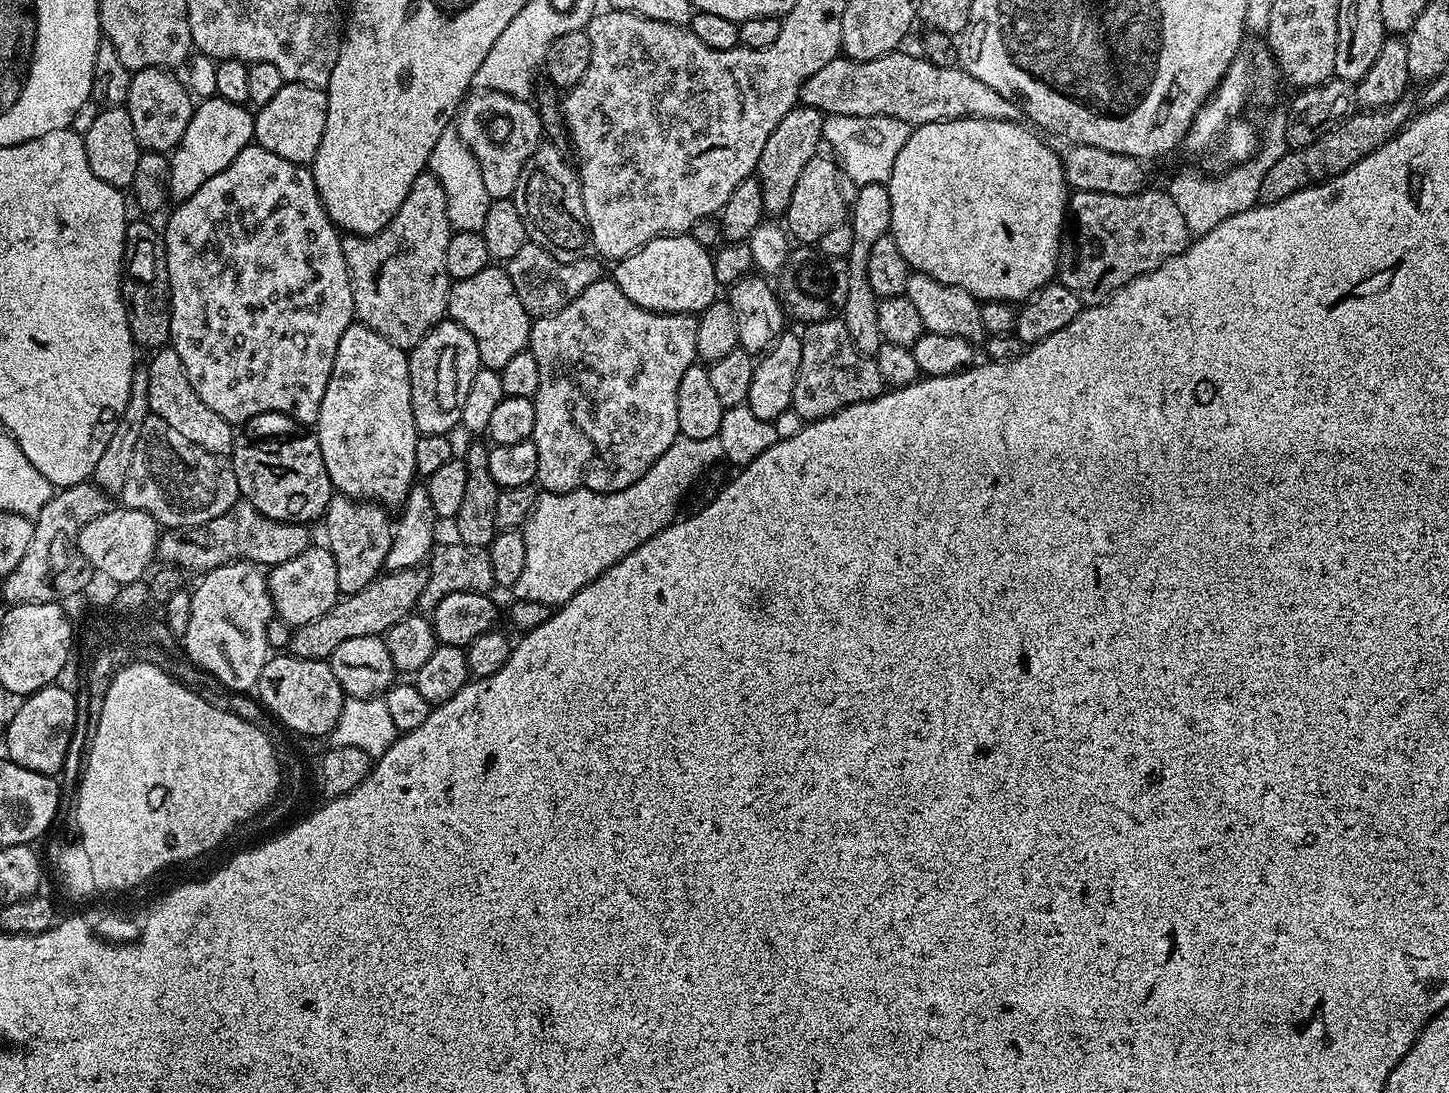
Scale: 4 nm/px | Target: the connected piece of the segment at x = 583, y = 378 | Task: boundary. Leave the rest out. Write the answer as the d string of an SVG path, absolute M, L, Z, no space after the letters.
M622 290L618 292L588 292L582 294L566 306L566 312L560 310L556 315L537 317L531 328L528 350L537 359L538 376L544 380L544 392L560 392L560 404L672 404L678 400L678 386L686 380L690 366L697 361L698 351L692 348L692 332L699 332L699 319L691 312L679 313L678 320L684 325L667 324L665 315L659 312L646 311L632 302Z

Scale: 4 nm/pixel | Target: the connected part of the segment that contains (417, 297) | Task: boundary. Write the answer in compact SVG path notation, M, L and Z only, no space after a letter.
M425 170L418 174L418 178L414 182L406 202L402 202L402 206L398 210L398 214L394 214L394 218L381 232L376 232L373 236L345 235L341 239L340 245L344 251L344 261L348 263L348 277L352 280L352 311L355 319L359 323L365 324L370 330L382 334L382 338L386 338L386 342L390 342L399 348L411 350L416 344L422 342L426 338L427 332L440 320L445 319L448 310L450 277L446 270L446 246L450 242L453 231L454 229L452 223L448 221L448 211L446 210L446 190L442 190L442 182L438 182L438 178L432 172Z

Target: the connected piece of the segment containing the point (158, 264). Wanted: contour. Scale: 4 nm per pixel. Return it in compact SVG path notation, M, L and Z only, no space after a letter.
M133 219L124 235L124 262L120 277L120 289L128 315L128 325L137 349L155 350L171 341L170 314L172 291L166 266L164 237L144 220Z

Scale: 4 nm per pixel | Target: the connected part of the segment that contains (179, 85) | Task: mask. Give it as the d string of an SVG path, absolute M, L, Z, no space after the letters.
M143 68L132 72L127 109L134 122L134 138L146 152L171 153L178 146L192 117L193 97L179 75L162 68Z

